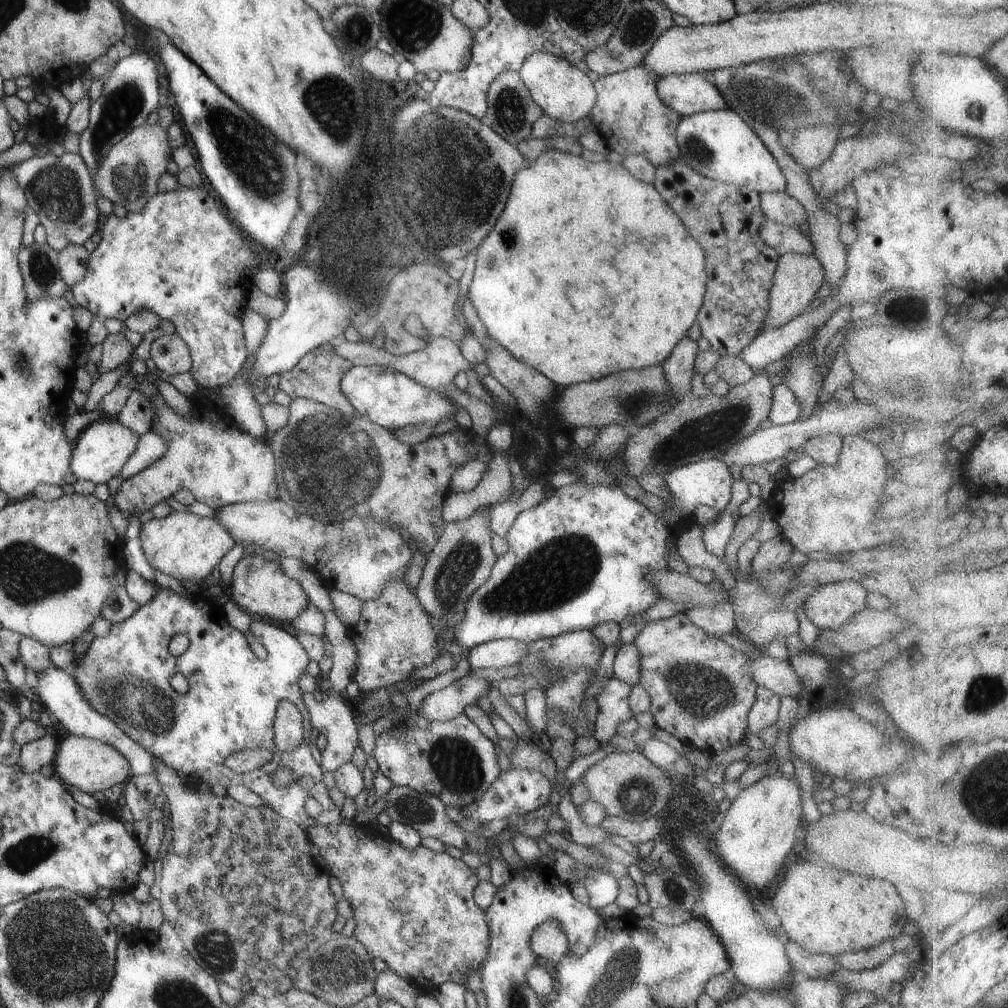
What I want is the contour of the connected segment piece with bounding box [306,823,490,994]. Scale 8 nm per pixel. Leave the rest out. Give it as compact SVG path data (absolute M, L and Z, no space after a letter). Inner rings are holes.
M317 824L307 828L306 833L310 841L317 847L319 854L323 857L324 863L327 864L328 871L331 876L335 876L339 881L342 890L342 898L345 898L351 906L352 917L355 920L354 931L352 937L361 943L361 946L367 951L370 958L379 958L387 964L388 968L393 970L395 974L401 976L403 980L419 990L419 993L432 994L435 989L443 982L451 981L455 984L462 985L467 980L467 972L469 970L479 971L483 961L485 960L487 949L489 946L489 929L487 920L485 920L484 911L473 902L472 892L478 880L475 873L461 861L461 859L453 858L447 853L436 853L421 845L412 850L406 849L393 840L385 840L383 836L375 830L362 828L359 826L351 826L351 824Z

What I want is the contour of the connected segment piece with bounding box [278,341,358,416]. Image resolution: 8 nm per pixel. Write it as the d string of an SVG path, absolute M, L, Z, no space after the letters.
M324 341L323 344L316 345L311 352L305 353L293 368L278 376L278 388L283 390L291 399L307 398L313 402L323 403L327 408L337 410L342 415L355 414L358 416L339 388L341 378L351 367L352 364L347 362L345 358L331 352L331 346L325 344Z

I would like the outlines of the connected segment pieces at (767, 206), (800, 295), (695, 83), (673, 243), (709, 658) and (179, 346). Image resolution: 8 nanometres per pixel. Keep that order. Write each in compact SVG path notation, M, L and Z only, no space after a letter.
M766 192L759 195L761 212L767 220L790 227L806 222L806 214L798 200L787 193Z
M787 253L778 255L767 297L767 316L763 318L763 329L775 329L800 315L815 298L822 284L823 268L813 254Z
M681 73L658 77L655 94L680 117L703 111L725 109L725 99L702 73Z
M547 149L535 158L533 166L519 168L511 182L507 206L497 218L489 234L476 246L474 270L467 296L473 310L483 323L487 335L503 346L515 360L538 370L555 386L571 386L603 378L617 370L639 369L660 364L671 349L695 322L706 289L706 270L703 249L687 234L679 217L667 208L652 184L631 176L623 166L611 162L585 162L585 159L556 149Z
M684 612L646 622L632 643L633 646L637 648L637 652L639 652L639 678L636 684L643 688L643 690L645 690L645 692L649 695L649 711L653 717L655 727L660 728L663 732L667 732L667 734L671 734L671 736L675 736L675 738L678 738L682 743L693 749L697 749L699 751L703 750L704 752L714 754L717 754L717 752L723 752L725 748L729 748L729 746L737 744L737 742L741 741L745 737L747 734L746 716L749 712L749 708L751 708L751 705L753 704L753 700L755 700L756 690L755 680L751 677L750 667L744 659L744 657L746 657L745 655L743 656L740 653L733 652L733 648L720 640L719 637L711 636L711 634L707 634L704 630L701 630L701 628L695 626L687 618Z
M175 332L153 339L149 356L156 368L167 375L182 374L191 368L192 360L187 344Z

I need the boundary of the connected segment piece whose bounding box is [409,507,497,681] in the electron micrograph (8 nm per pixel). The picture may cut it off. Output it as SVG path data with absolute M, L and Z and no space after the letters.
M479 507L473 514L469 514L463 520L446 523L439 540L437 540L431 552L425 556L425 566L423 566L414 594L437 632L436 639L440 644L440 654L435 657L431 664L411 671L409 679L427 681L437 674L451 670L453 661L446 646L453 642L453 628L459 620L463 620L463 613L469 596L490 575L491 567L497 557L491 548L489 534L492 533L489 528L488 507Z

